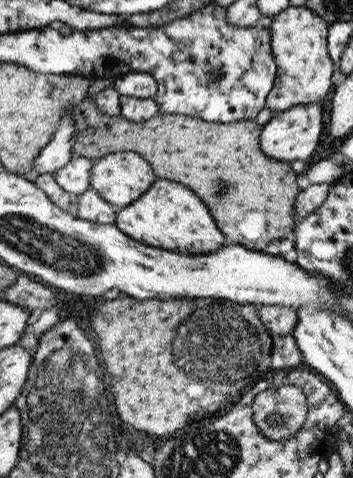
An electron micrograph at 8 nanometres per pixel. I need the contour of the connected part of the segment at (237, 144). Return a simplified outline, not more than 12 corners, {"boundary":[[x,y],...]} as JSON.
{"boundary":[[71,112],[75,156],[140,153],[212,206],[230,243],[262,251],[293,230],[291,162],[263,125]]}

